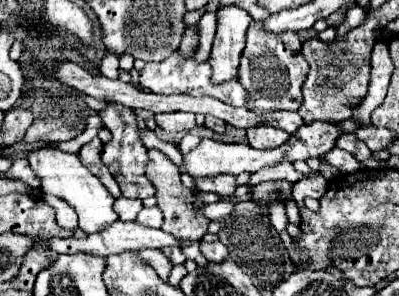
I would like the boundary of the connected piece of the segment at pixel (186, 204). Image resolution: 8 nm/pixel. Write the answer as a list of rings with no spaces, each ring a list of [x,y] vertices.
[[[147,149],[147,157],[149,157],[149,163],[145,167],[145,175],[157,189],[157,193],[155,193],[157,207],[163,211],[163,225],[161,225],[161,229],[169,231],[169,233],[173,233],[175,237],[181,237],[181,239],[195,239],[195,241],[199,241],[203,237],[203,233],[207,231],[207,225],[209,225],[209,221],[205,221],[205,217],[201,217],[203,201],[197,197],[197,193],[193,193],[191,189],[185,189],[181,185],[181,181],[179,181],[179,167],[173,165],[167,159],[167,155],[163,155],[157,149]]]

